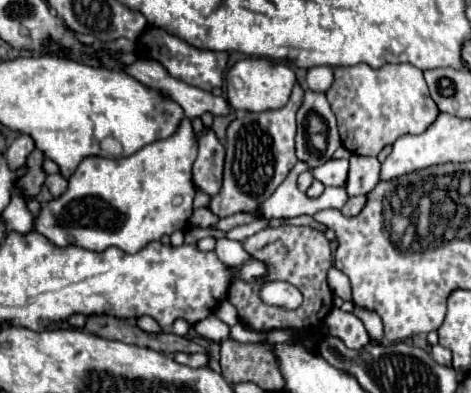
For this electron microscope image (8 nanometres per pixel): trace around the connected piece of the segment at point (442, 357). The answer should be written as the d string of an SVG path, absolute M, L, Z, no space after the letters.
M434 345L434 347L432 347L432 357L434 357L434 361L438 361L440 365L450 365L450 361L452 361L450 349L446 349L446 347L442 347L442 345Z

